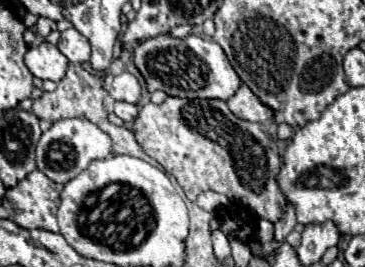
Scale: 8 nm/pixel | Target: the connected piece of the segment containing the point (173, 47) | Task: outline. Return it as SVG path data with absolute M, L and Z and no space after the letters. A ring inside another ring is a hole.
M157 35L153 39L141 41L133 51L133 63L143 75L149 93L165 91L167 95L177 95L185 99L221 99L227 101L241 79L233 71L227 61L221 45L213 39L205 39L199 35L187 35L185 39L175 39L173 35Z

